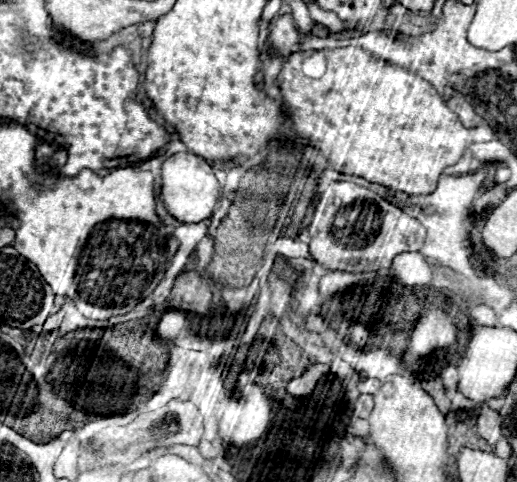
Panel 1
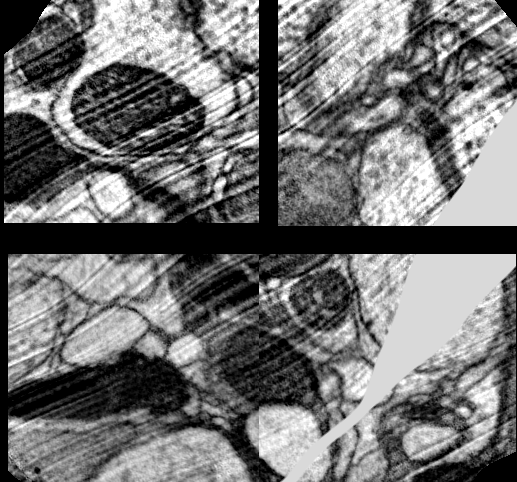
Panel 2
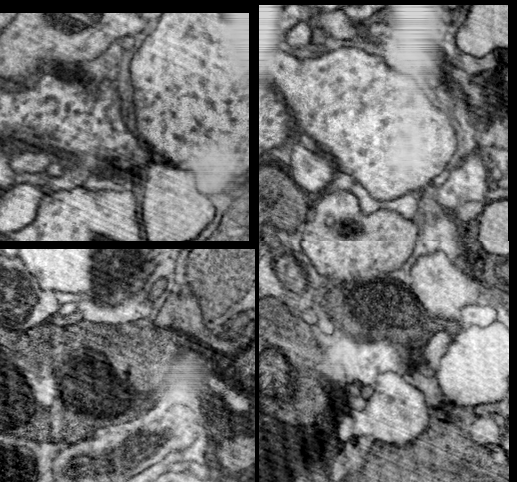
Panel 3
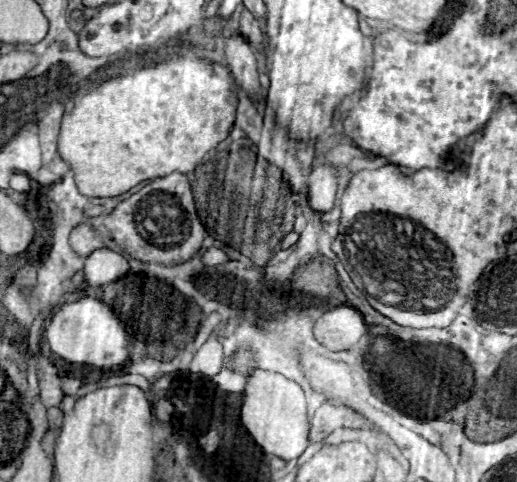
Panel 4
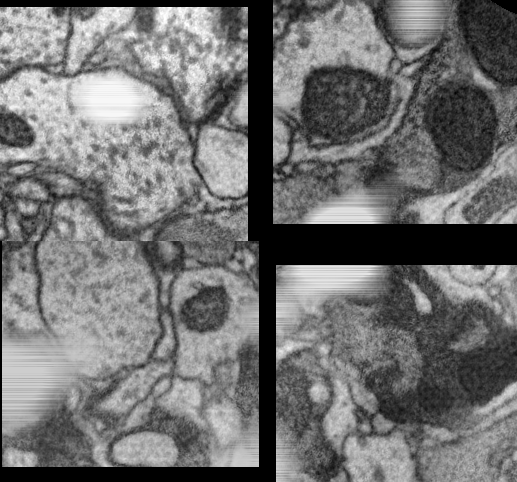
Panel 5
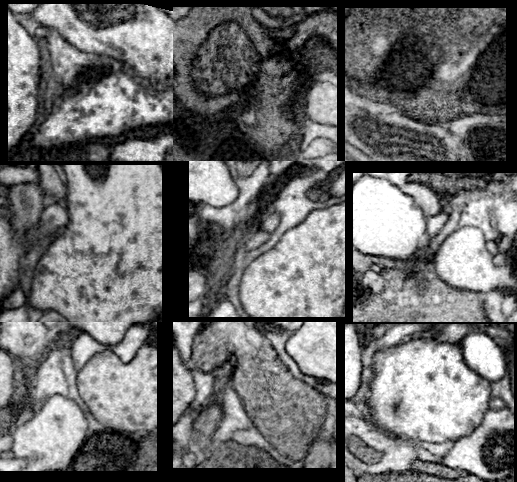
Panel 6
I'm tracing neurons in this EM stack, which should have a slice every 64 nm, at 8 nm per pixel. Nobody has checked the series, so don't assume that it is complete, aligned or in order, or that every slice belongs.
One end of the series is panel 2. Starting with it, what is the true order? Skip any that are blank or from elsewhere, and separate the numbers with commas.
2, 4, 1, 5, 3, 6

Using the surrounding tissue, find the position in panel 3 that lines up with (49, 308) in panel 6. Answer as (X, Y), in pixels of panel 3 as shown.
(275, 148)

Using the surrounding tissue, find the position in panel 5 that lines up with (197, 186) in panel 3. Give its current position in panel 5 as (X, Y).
(204, 173)

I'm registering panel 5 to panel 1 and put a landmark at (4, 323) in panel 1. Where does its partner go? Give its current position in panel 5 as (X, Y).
(446, 21)

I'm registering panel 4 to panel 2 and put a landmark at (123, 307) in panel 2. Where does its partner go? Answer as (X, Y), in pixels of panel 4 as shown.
(289, 380)

